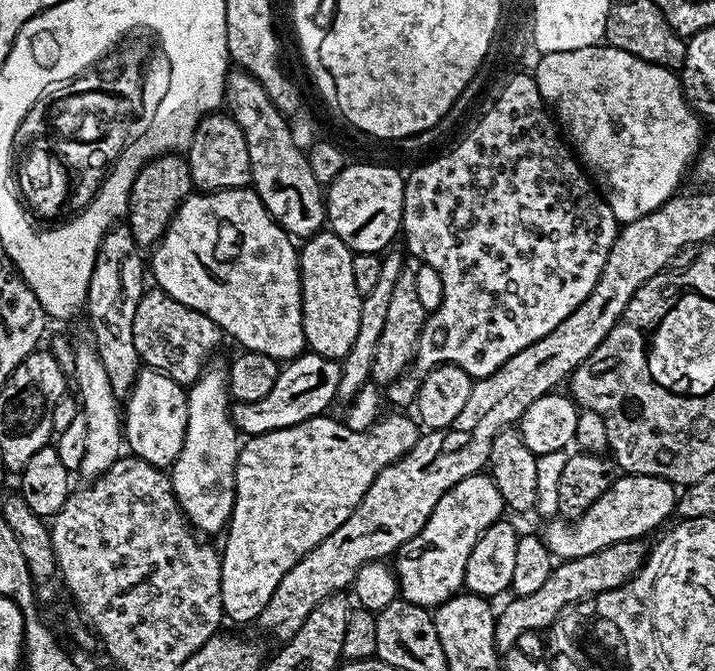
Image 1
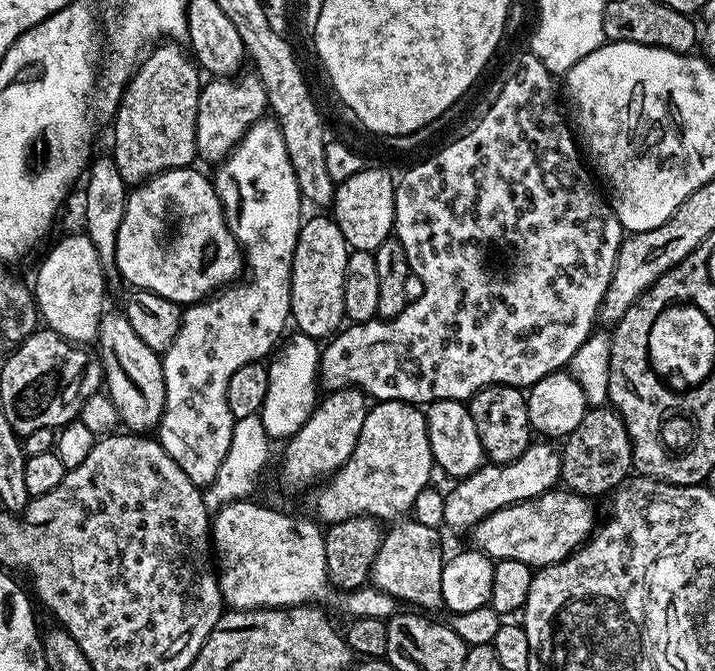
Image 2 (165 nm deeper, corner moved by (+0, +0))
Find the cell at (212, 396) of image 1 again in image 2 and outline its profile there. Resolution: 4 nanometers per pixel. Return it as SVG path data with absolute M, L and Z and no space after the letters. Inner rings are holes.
M261 118L252 124L215 170L216 193L224 208L230 234L234 234L244 254L246 275L239 282L221 288L207 300L200 300L183 309L177 336L162 353L166 406L158 425L158 439L166 454L170 454L170 458L174 458L182 470L186 470L186 478L190 478L190 482L201 486L210 485L218 478L219 467L230 449L234 421L227 405L230 378L240 366L271 357L285 335L284 327L289 327L292 314L292 263L302 223L298 178L294 178L294 166L290 166L290 154L286 154L286 142L275 119Z

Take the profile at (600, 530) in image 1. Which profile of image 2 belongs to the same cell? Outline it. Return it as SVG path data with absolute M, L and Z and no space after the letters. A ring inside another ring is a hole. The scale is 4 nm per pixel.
M551 490L532 500L520 501L492 512L471 529L475 551L484 552L493 561L517 559L533 570L557 564L576 551L597 527L591 499L567 490Z

